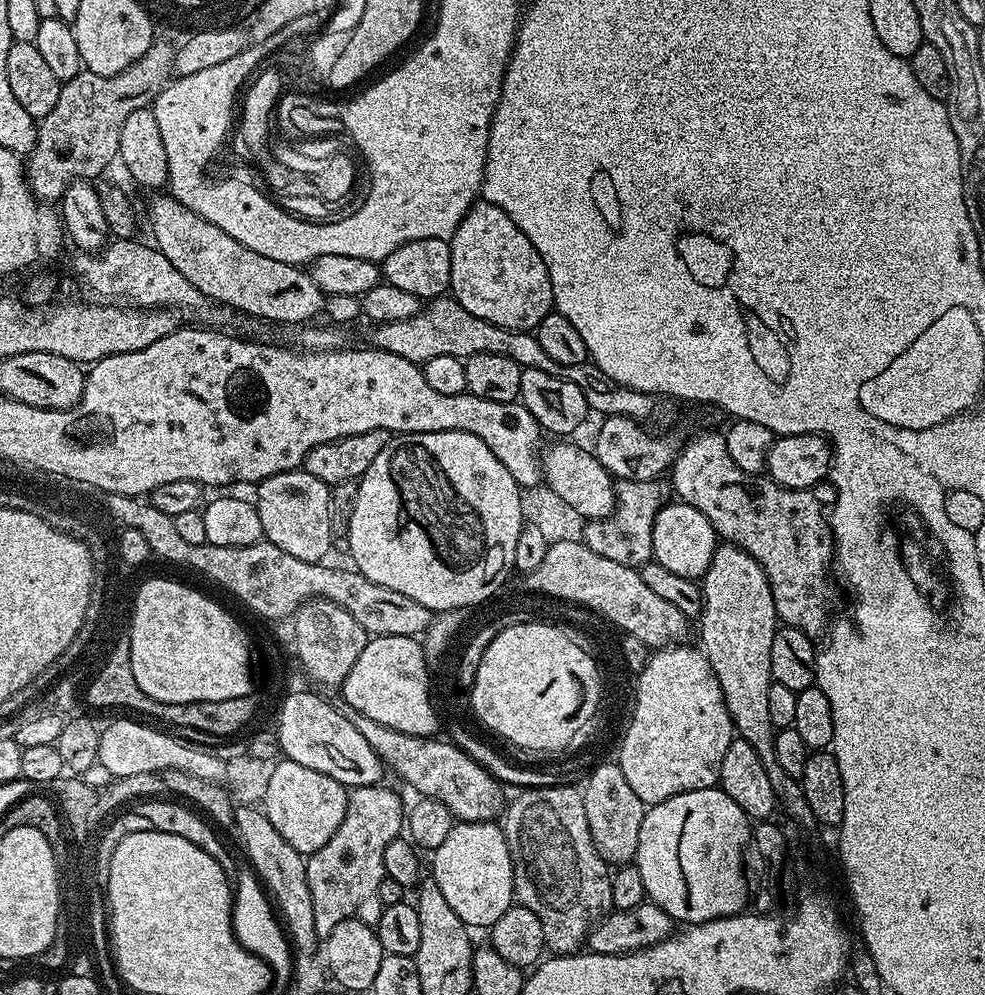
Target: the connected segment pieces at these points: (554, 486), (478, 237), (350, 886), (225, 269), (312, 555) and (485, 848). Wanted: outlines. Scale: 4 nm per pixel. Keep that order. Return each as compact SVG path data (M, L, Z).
M552 442L542 452L542 480L552 495L562 498L577 511L585 521L607 520L616 506L616 484L614 478L598 462L591 452L583 452L580 448L568 444L572 442Z
M477 199L450 237L450 243L450 292L474 318L527 332L535 330L542 318L553 311L550 274L546 274L542 254L530 246L530 238L498 206Z
M383 783L353 788L348 793L346 814L342 826L334 830L334 838L322 846L322 850L311 853L306 860L306 882L310 886L310 902L314 902L314 930L323 938L338 926L338 922L360 920L364 924L376 925L382 911L378 898L378 886L384 881L384 855L386 846L394 842L406 828L406 804L392 788L384 788Z
M164 194L153 195L156 197L148 204L148 224L156 239L153 240L155 247L170 258L170 266L203 296L217 305L237 308L248 316L273 320L276 326L303 326L321 315L326 297L303 267L274 262L274 258L242 246L238 238L230 238L226 230L194 214L194 210L182 206L175 196L160 195Z
M303 470L283 472L266 478L255 485L254 503L258 510L258 518L262 518L264 539L278 546L278 550L286 550L294 558L302 558L302 562L321 563L332 547L332 490L322 483L314 474Z
M479 820L469 824L453 823L450 834L446 834L446 842L442 842L442 846L435 848L431 856L430 879L438 886L438 890L442 890L446 903L453 908L454 914L458 914L458 918L462 918L462 922L468 925L469 929L491 929L492 924L498 922L498 918L502 918L502 914L506 914L508 908L513 907L512 859L504 837L503 827L499 823L487 820Z

